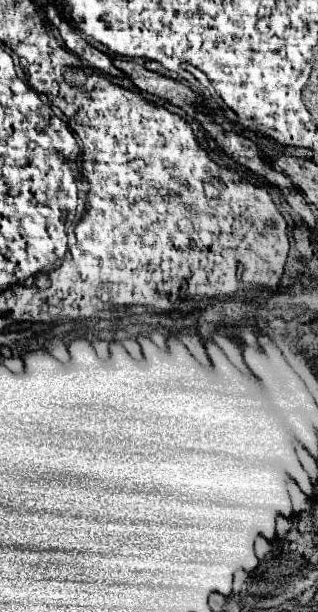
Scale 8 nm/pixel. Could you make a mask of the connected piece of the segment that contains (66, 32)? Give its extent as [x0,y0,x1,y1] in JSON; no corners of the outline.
[58,24,78,54]

